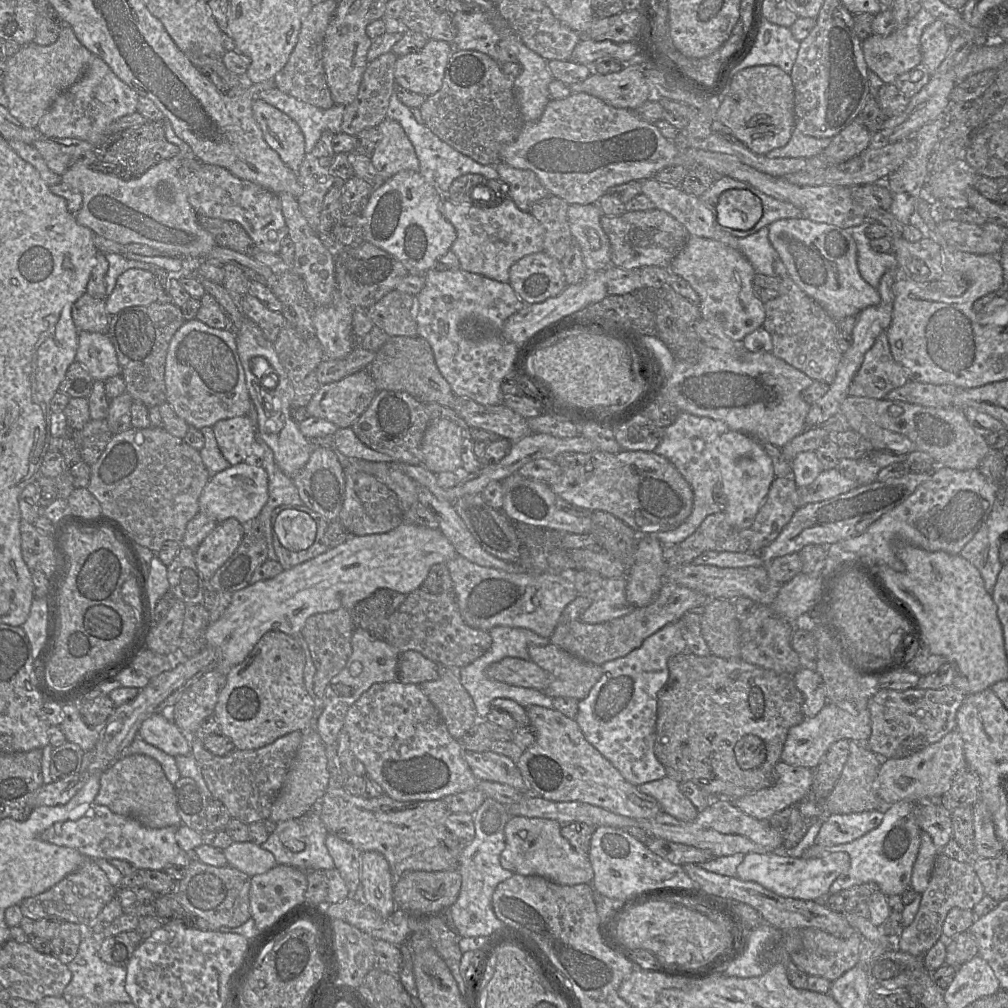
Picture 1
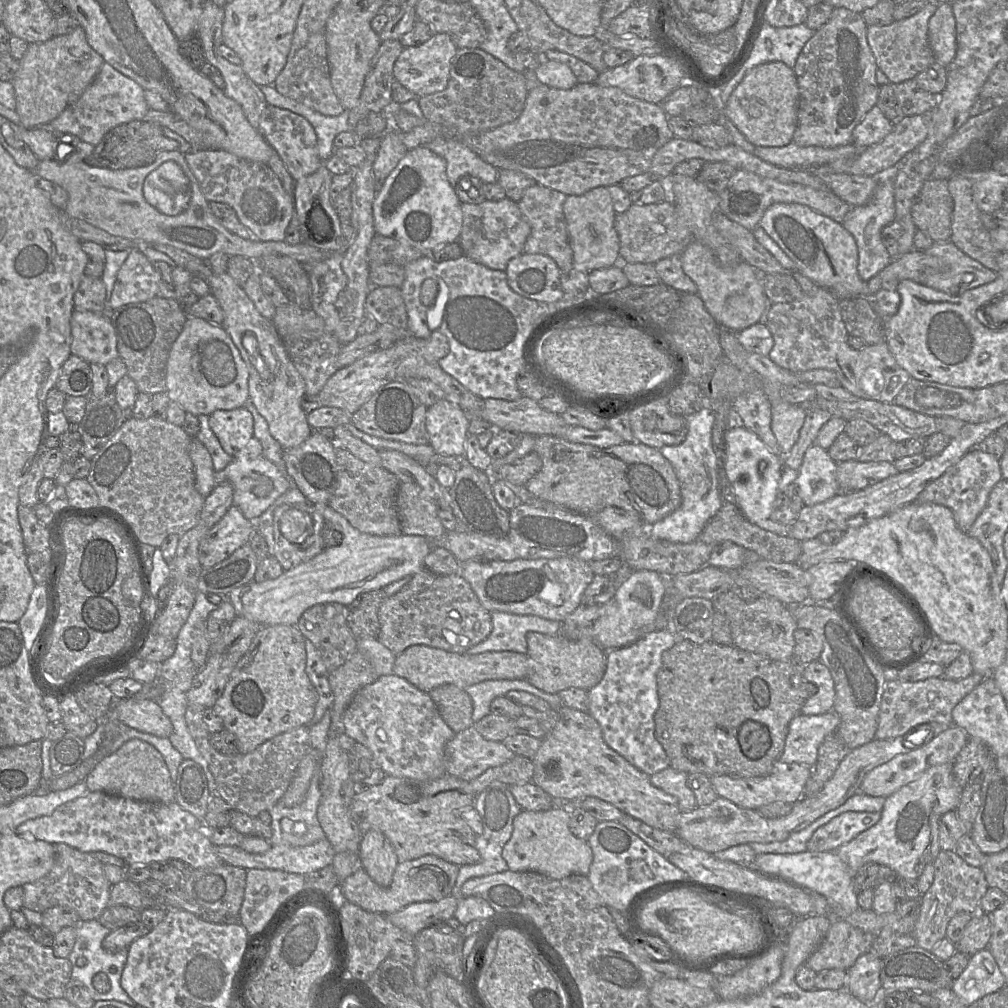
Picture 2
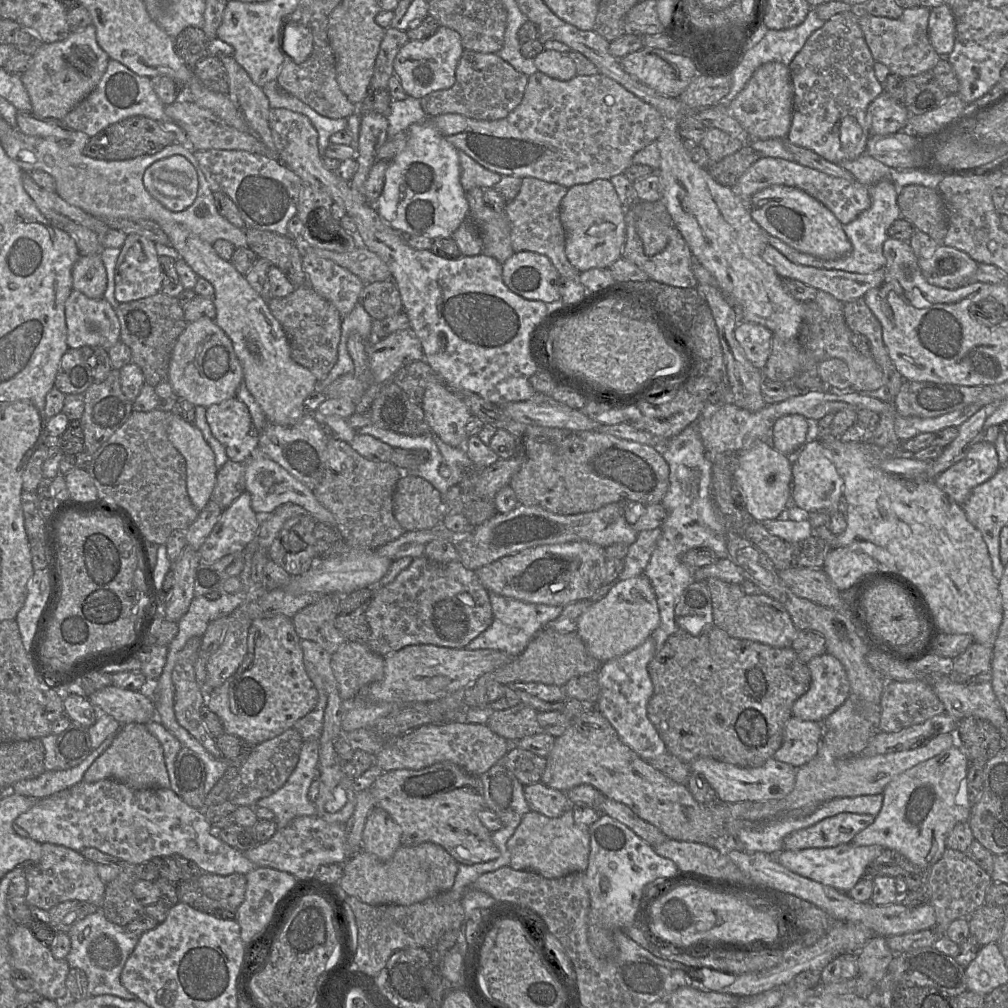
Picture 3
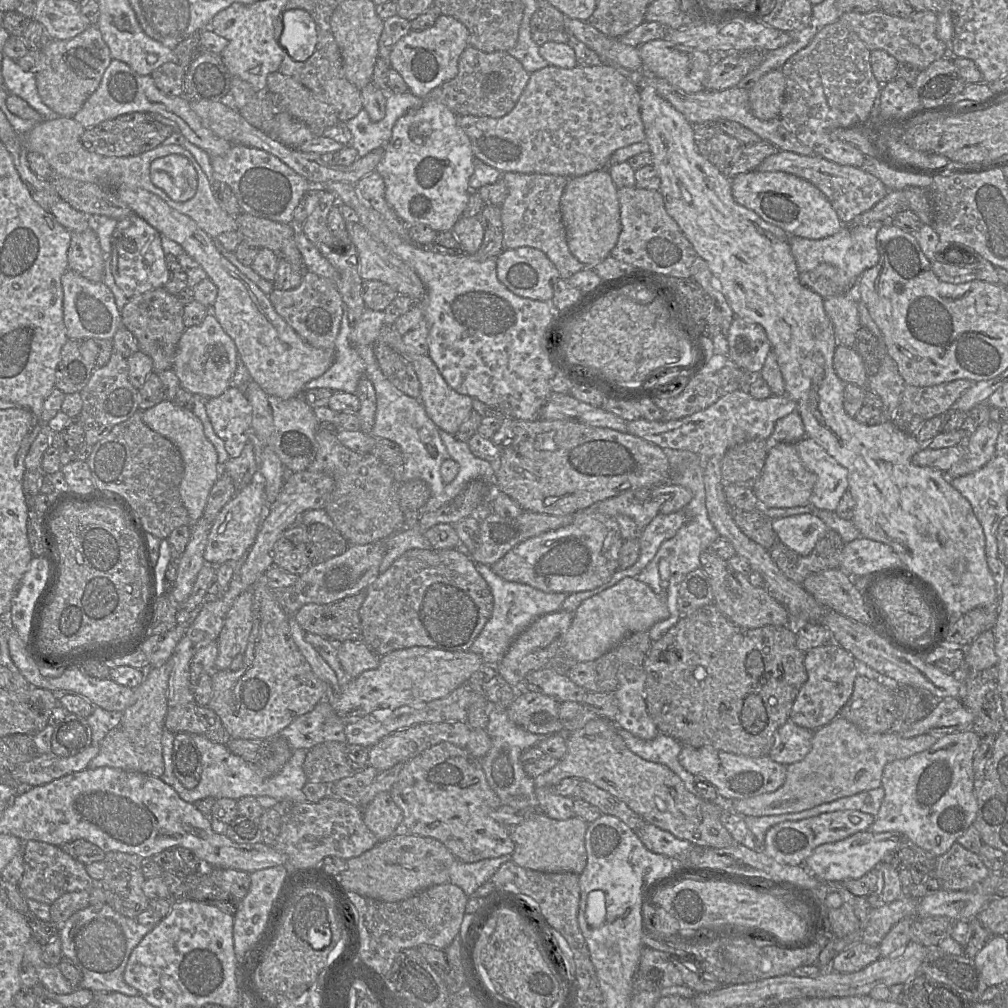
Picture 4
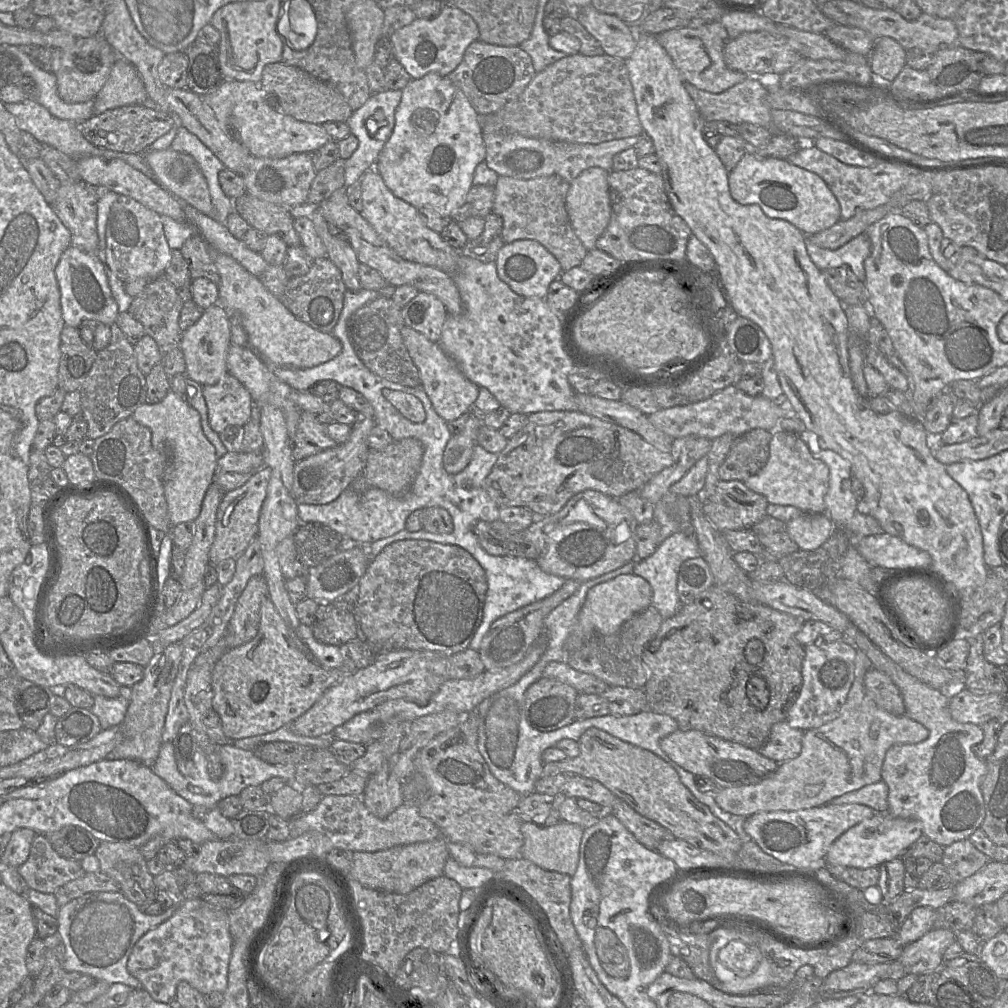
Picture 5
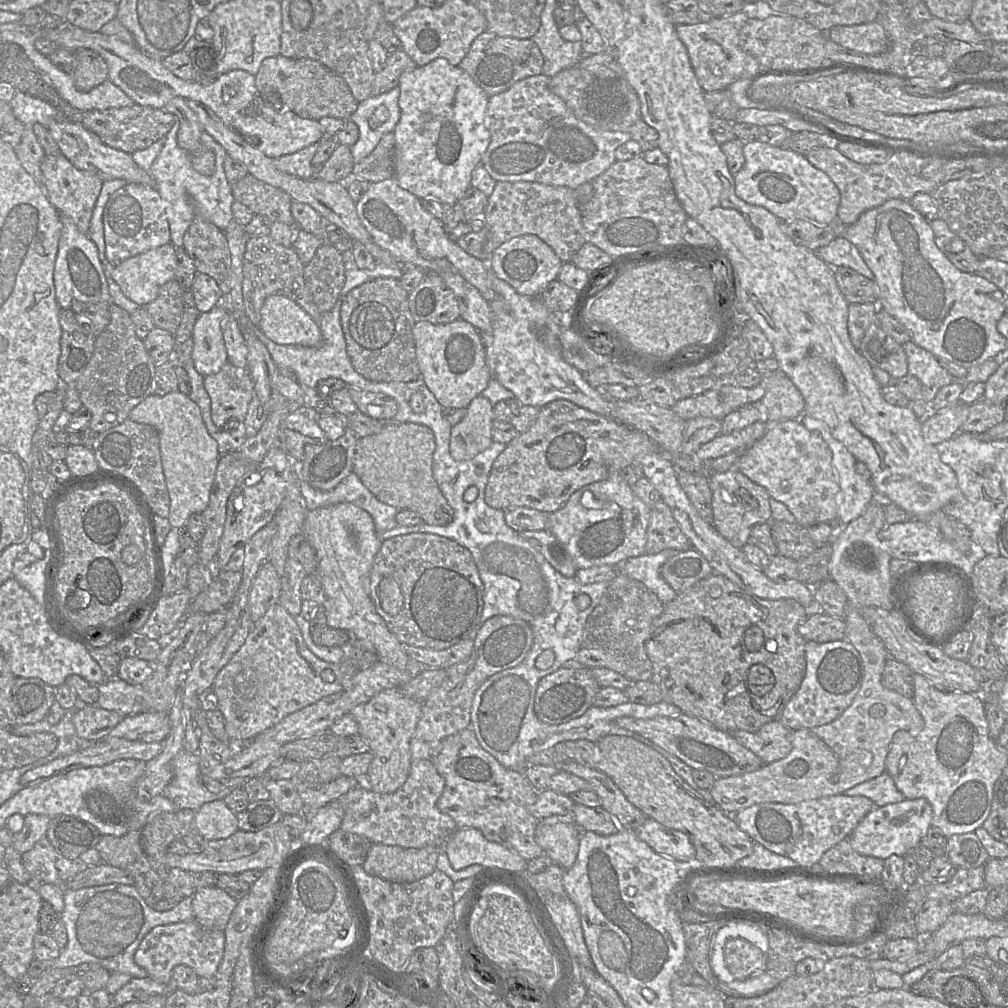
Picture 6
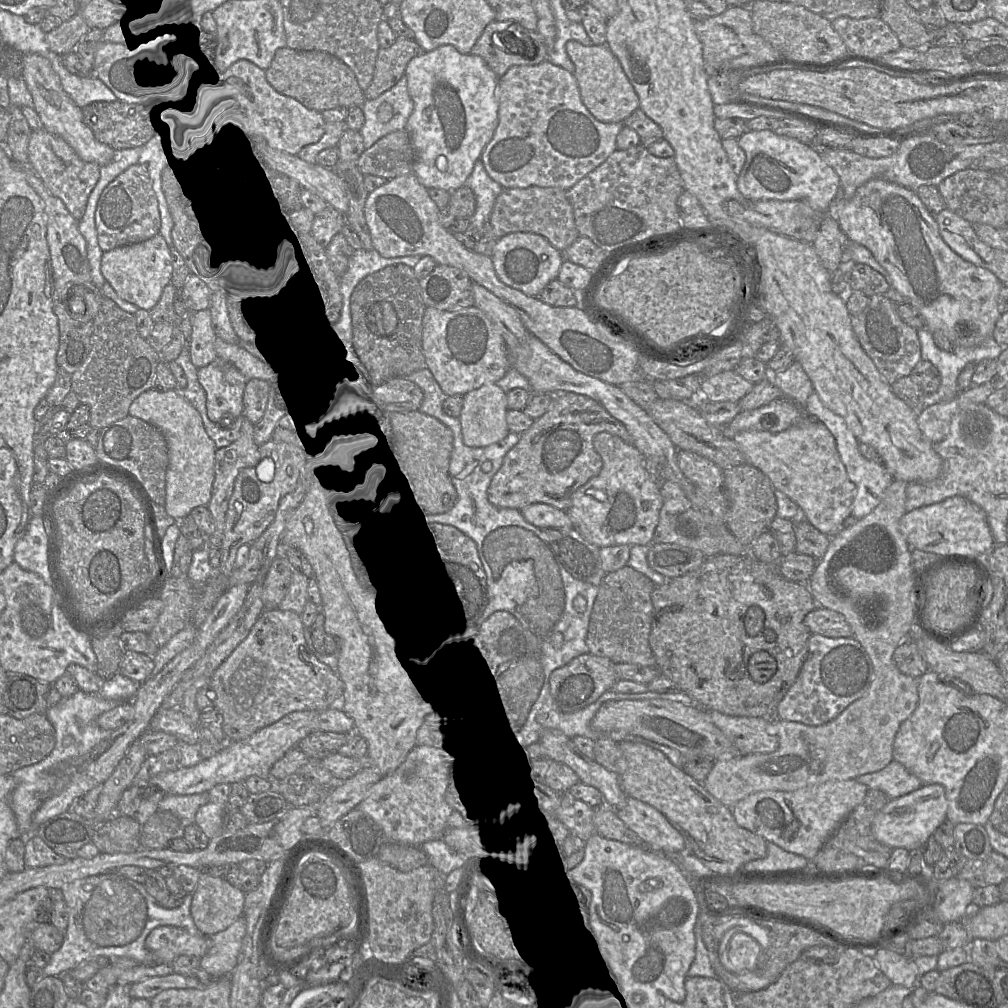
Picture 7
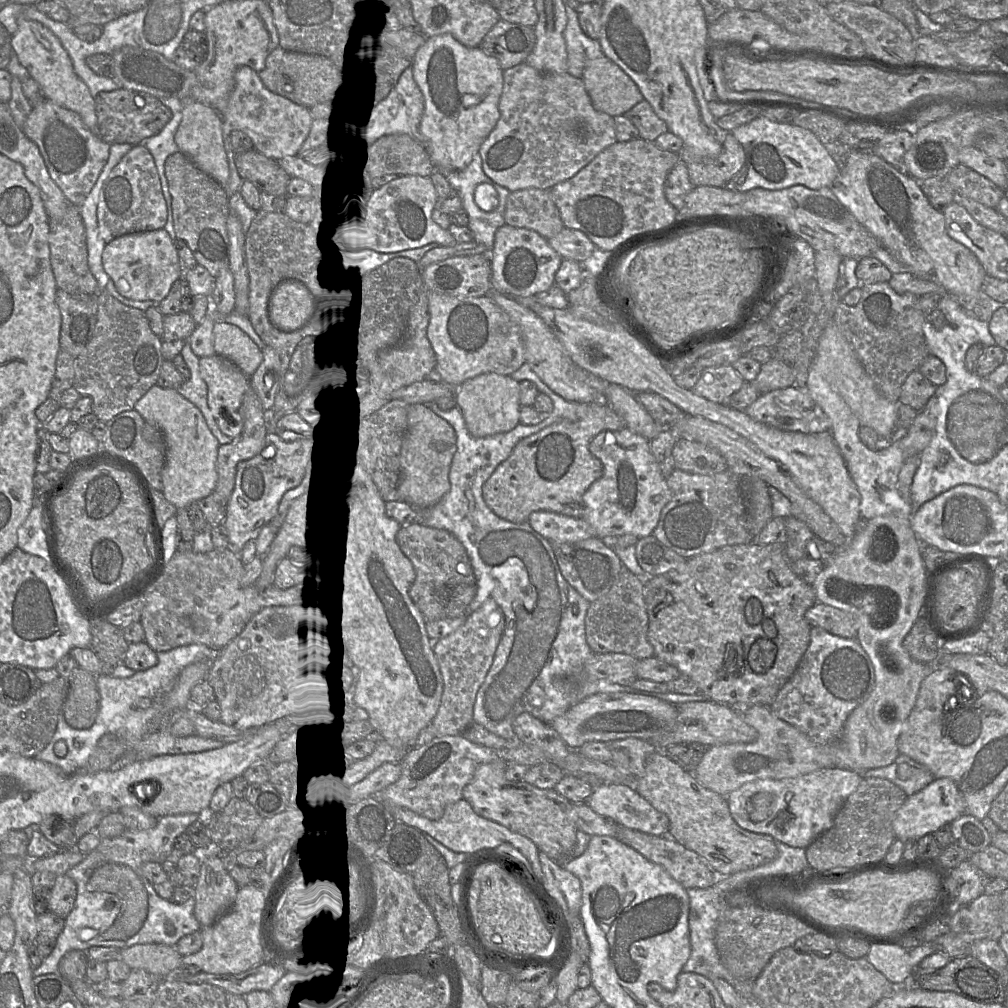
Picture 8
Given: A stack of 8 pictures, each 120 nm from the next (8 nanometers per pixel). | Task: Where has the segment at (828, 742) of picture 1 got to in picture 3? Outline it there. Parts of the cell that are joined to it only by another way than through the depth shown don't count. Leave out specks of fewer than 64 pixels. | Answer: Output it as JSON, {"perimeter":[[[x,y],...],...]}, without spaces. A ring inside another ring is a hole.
{"perimeter":[[[791,716],[785,725],[782,745],[773,758],[799,768],[816,756],[822,735],[822,722]]]}

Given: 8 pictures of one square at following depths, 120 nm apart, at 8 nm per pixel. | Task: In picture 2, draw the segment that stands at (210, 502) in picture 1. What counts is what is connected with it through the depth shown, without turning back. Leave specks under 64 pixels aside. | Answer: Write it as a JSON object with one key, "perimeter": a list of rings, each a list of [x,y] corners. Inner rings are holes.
{"perimeter":[[[264,456],[256,459],[234,458],[222,471],[216,473],[216,485],[229,482],[233,487],[233,505],[249,521],[256,521],[291,486],[291,479]]]}

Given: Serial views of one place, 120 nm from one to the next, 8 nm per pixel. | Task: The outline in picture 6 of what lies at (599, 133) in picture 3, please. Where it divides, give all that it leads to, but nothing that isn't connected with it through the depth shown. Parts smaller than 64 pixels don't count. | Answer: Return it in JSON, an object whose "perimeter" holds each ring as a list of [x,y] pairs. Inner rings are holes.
{"perimeter":[[[617,63],[617,77],[611,81],[600,81],[592,73],[575,65],[565,69],[551,77],[549,83],[550,90],[560,97],[580,120],[601,130],[629,132],[630,127],[641,118],[639,98],[625,78],[621,68]]]}

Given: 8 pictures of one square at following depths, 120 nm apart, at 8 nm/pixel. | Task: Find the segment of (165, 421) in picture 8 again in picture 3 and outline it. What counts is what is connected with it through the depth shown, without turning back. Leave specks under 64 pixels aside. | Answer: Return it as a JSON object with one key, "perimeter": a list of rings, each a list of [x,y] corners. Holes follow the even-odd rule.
{"perimeter":[[[169,415],[167,435],[173,446],[186,461],[187,494],[195,509],[200,512],[211,499],[212,492],[216,485],[218,469],[215,464],[215,454],[204,439],[201,431],[194,424],[185,421],[181,415]]]}

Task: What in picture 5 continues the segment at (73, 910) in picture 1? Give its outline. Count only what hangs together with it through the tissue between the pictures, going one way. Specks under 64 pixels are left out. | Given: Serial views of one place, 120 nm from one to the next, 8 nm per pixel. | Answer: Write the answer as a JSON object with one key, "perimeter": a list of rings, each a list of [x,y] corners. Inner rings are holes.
{"perimeter":[[[43,834],[35,836],[29,857],[18,870],[29,889],[47,894],[55,894],[60,887],[86,873],[80,862],[60,856]]]}

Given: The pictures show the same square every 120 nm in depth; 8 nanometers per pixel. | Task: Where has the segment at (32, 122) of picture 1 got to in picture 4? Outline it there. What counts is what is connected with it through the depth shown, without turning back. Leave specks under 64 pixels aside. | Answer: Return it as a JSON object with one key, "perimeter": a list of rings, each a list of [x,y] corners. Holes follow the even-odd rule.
{"perimeter":[[[97,25],[67,40],[51,40],[41,50],[41,69],[35,74],[43,103],[60,117],[73,117],[98,88],[112,57]]]}

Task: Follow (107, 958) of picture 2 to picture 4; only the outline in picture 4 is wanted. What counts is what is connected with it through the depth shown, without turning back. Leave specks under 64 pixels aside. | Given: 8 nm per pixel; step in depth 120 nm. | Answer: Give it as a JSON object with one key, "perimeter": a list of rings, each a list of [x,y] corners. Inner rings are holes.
{"perimeter":[[[107,903],[95,904],[74,913],[59,929],[62,954],[82,973],[80,988],[94,993],[119,992],[139,996],[123,977],[132,950],[157,924],[140,924],[113,910]]]}

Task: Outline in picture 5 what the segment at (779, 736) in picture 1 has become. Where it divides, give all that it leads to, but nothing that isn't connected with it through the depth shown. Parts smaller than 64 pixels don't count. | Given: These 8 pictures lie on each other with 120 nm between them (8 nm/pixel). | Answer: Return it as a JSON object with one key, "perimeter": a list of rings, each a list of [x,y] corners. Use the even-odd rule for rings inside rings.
{"perimeter":[[[712,585],[690,603],[682,604],[673,617],[663,620],[658,633],[645,647],[642,659],[649,672],[649,679],[643,689],[648,700],[648,709],[655,713],[669,715],[678,723],[681,730],[699,730],[759,750],[768,741],[773,725],[788,720],[789,710],[801,692],[805,647],[796,640],[796,633],[799,632],[804,622],[806,621],[757,601],[744,602],[720,586]]]}

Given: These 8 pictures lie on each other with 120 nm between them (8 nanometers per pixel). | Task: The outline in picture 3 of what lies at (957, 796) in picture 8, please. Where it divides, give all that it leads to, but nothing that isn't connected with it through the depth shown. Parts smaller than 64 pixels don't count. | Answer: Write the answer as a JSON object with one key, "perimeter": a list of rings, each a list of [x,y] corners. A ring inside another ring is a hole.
{"perimeter":[[[848,843],[831,848],[807,848],[800,851],[782,850],[775,855],[775,858],[780,865],[800,876],[830,886],[840,892],[848,893],[864,877],[870,862],[878,857],[883,850],[884,848],[879,845],[855,846]]]}

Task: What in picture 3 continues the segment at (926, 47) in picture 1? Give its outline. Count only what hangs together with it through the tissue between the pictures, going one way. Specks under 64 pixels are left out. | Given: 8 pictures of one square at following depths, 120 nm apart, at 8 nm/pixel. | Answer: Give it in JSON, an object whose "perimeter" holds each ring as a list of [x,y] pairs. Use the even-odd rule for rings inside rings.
{"perimeter":[[[949,5],[931,8],[928,19],[928,37],[941,57],[947,57],[953,50],[956,38],[956,22]]]}

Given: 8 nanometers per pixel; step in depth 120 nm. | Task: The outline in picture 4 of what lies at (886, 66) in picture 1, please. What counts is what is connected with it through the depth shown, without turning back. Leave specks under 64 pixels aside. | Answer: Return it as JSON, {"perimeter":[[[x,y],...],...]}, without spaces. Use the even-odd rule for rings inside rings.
{"perimeter":[[[881,9],[864,13],[845,12],[840,15],[839,21],[852,29],[871,51],[885,50],[900,64],[912,64],[920,71],[949,54],[949,44],[936,35],[937,14],[929,10],[914,11],[907,18],[887,14]]]}

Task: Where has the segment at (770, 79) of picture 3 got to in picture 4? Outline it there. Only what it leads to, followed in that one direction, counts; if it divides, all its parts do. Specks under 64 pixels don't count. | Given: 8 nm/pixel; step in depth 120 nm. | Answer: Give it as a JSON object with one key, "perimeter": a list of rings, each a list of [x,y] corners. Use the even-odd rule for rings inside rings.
{"perimeter":[[[781,69],[763,75],[749,90],[752,113],[761,120],[780,117],[785,86],[785,76]]]}

